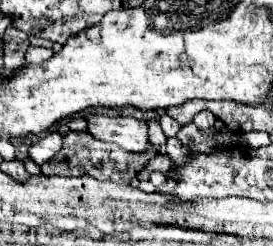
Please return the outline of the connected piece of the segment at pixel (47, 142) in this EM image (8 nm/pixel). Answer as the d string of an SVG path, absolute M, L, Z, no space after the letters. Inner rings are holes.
M50 132L48 136L40 138L32 148L30 148L30 158L36 164L44 164L52 160L58 152L62 150L62 136L58 132Z

